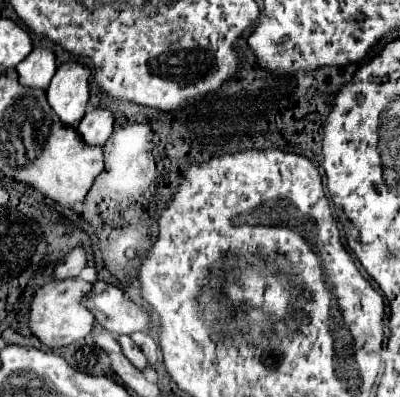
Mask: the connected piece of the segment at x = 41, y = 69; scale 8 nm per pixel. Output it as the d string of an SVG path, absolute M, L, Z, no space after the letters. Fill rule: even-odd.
M37 47L17 65L19 83L25 87L47 89L49 81L55 75L55 69L57 69L55 53L47 47Z

